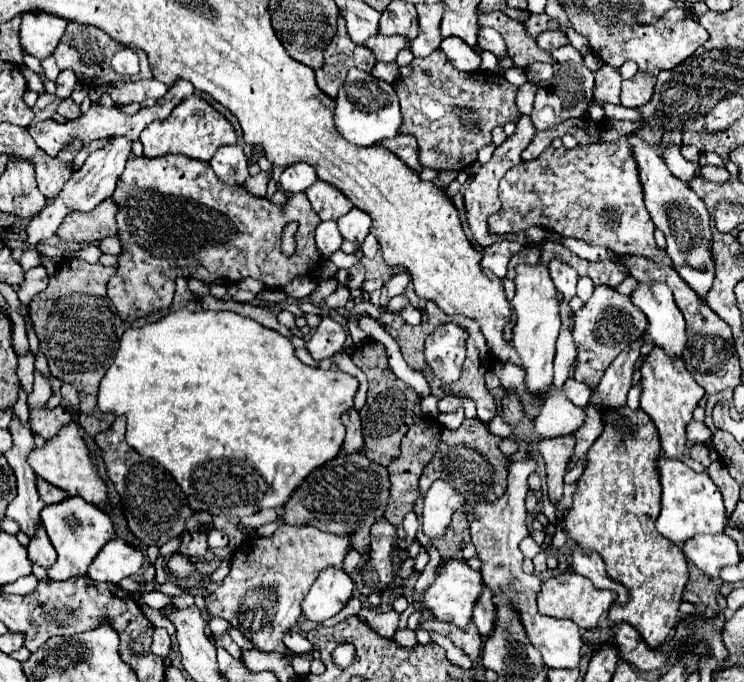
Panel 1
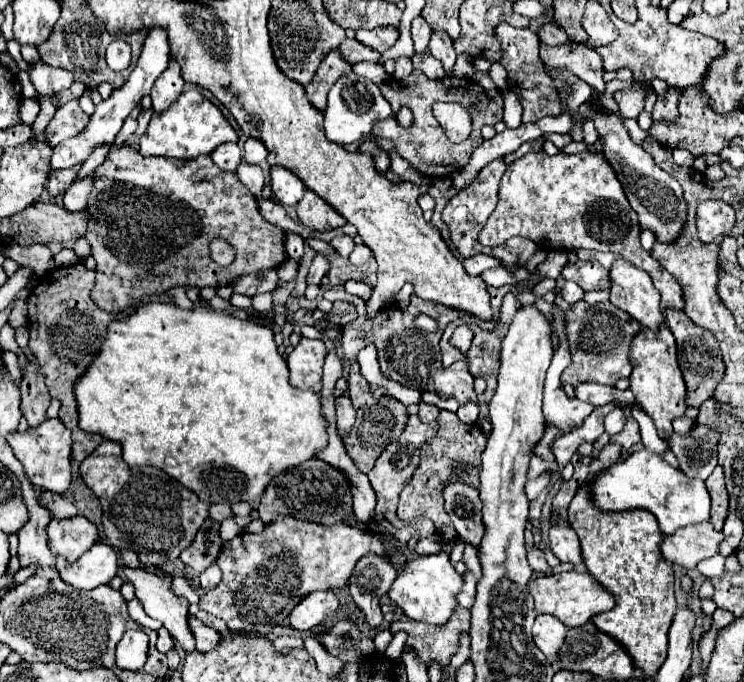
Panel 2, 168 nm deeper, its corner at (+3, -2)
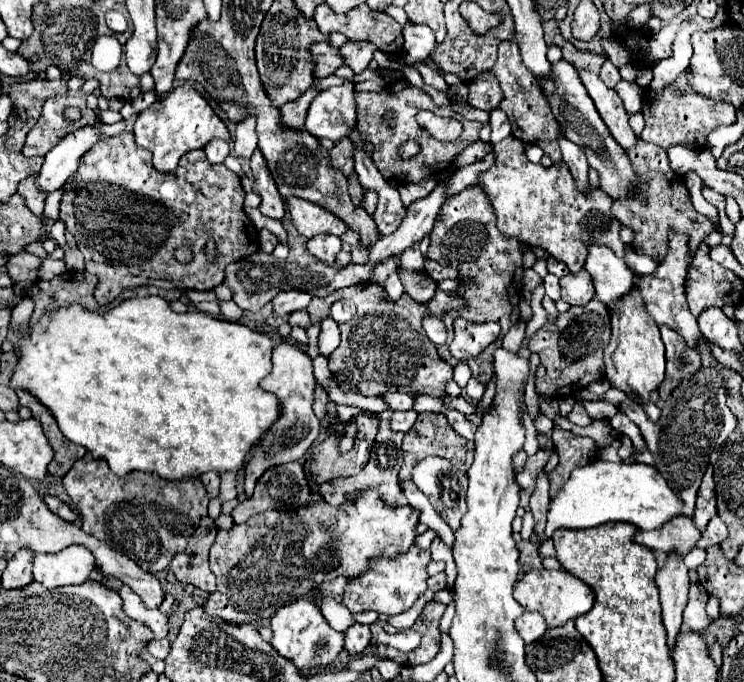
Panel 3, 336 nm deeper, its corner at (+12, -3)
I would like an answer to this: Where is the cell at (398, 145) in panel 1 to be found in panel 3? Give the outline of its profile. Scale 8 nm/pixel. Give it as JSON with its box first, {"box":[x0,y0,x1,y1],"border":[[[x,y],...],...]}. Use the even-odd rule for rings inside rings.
{"box":[330,139,354,175],"border":[[[340,139],[336,147],[330,151],[332,165],[342,169],[346,175],[354,173],[354,143],[350,139]]]}

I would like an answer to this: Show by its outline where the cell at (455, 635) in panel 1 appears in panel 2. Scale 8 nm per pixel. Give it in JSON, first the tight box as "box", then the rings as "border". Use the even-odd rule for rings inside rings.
{"box":[389,606,469,666],"border":[[[457,606],[453,610],[453,618],[445,622],[445,626],[429,626],[425,622],[413,622],[413,620],[397,620],[391,622],[389,630],[391,634],[407,632],[405,650],[413,648],[419,656],[419,660],[429,666],[429,662],[437,662],[439,666],[447,666],[451,662],[451,656],[459,648],[459,634],[469,632],[469,610]]]}

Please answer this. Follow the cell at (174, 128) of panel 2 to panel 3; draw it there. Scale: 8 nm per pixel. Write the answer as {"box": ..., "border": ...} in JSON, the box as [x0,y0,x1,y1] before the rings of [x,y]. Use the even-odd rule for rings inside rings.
{"box":[134,83,230,173],"border":[[[188,83],[178,85],[168,95],[152,103],[146,111],[142,111],[134,125],[136,145],[144,147],[154,157],[154,167],[162,173],[170,173],[176,169],[180,157],[192,149],[204,149],[212,139],[230,139],[230,133],[222,119],[212,111],[206,99]]]}

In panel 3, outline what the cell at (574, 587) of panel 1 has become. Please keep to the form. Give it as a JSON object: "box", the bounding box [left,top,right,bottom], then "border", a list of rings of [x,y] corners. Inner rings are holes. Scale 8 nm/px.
{"box":[514,569,594,627],"border":[[[566,569],[560,571],[528,571],[514,587],[514,599],[526,609],[526,611],[536,611],[544,615],[548,627],[560,627],[566,625],[570,619],[576,619],[584,613],[588,613],[594,605],[594,591],[578,577],[570,575]]]}

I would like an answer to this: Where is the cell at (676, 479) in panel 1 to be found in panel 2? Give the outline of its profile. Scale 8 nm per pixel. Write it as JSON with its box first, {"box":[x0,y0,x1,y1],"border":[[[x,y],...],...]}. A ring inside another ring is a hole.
{"box":[587,406,711,534],"border":[[[639,406],[633,408],[633,418],[639,422],[645,448],[589,478],[587,486],[591,502],[603,512],[623,512],[635,508],[649,510],[657,518],[663,534],[673,534],[683,526],[709,520],[711,498],[703,480],[687,478],[661,458],[661,454],[667,450],[667,444],[657,436],[653,420]]]}

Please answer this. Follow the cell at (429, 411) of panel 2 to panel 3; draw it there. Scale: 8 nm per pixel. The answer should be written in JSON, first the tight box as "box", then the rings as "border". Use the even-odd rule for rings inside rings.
{"box":[390,409,418,433],"border":[[[410,409],[410,411],[396,411],[392,421],[390,421],[390,427],[396,429],[396,431],[406,433],[406,431],[410,431],[414,427],[416,419],[418,419],[418,413],[414,409]]]}

